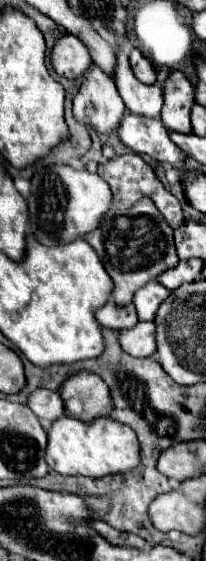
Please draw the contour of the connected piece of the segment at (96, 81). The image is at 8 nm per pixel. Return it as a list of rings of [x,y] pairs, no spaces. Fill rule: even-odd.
[[[90,64],[82,86],[74,98],[74,116],[100,134],[118,128],[126,106],[116,90],[112,76],[106,76],[96,64]]]

